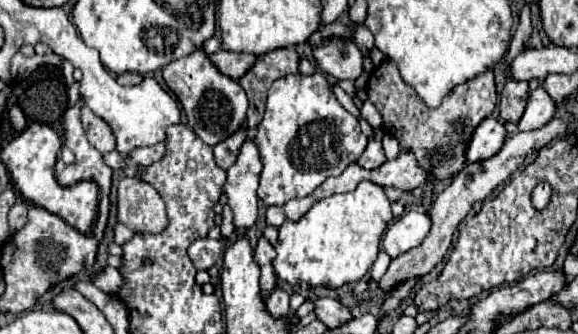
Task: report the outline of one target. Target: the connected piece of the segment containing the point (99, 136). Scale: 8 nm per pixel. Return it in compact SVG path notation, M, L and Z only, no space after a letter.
M87 106L83 108L83 128L87 132L87 140L91 142L91 146L95 146L101 154L107 154L111 150L115 150L115 138L113 132L109 128L109 124L99 118L97 114L93 114Z

